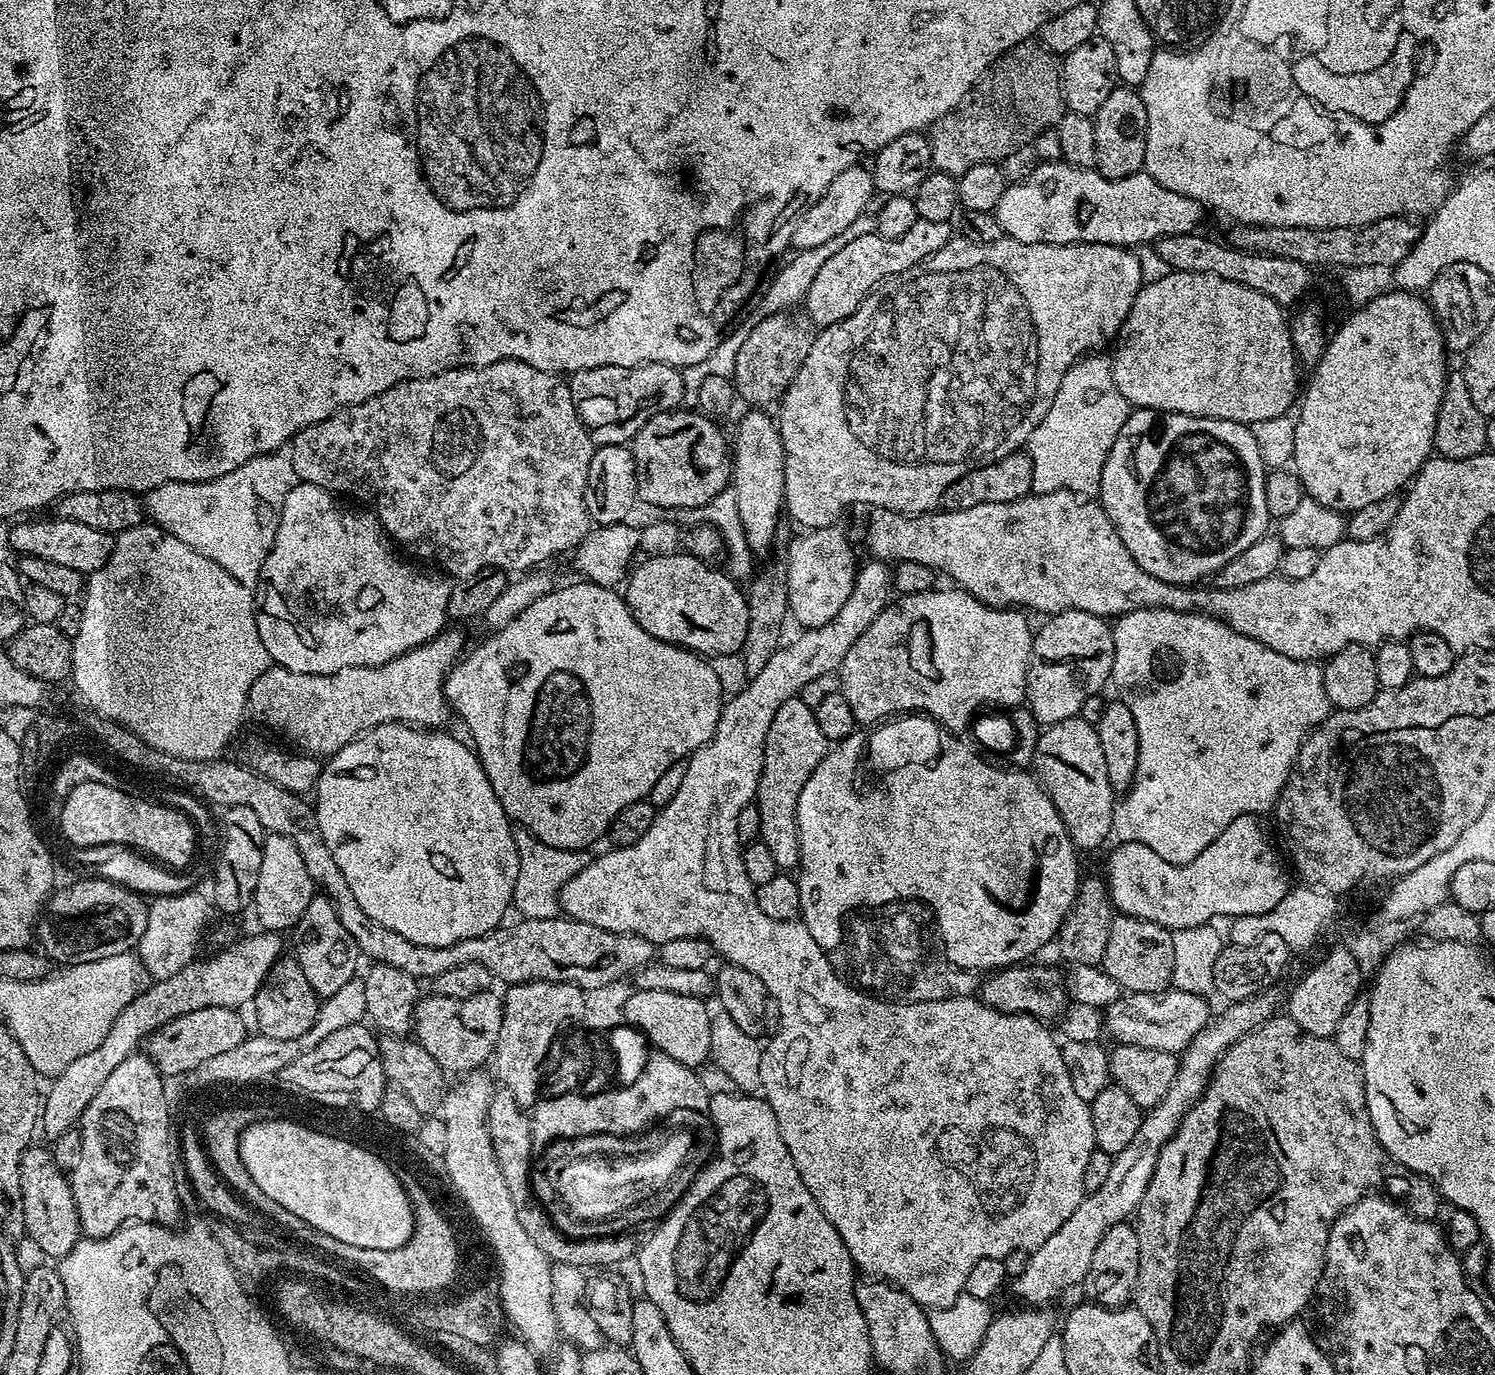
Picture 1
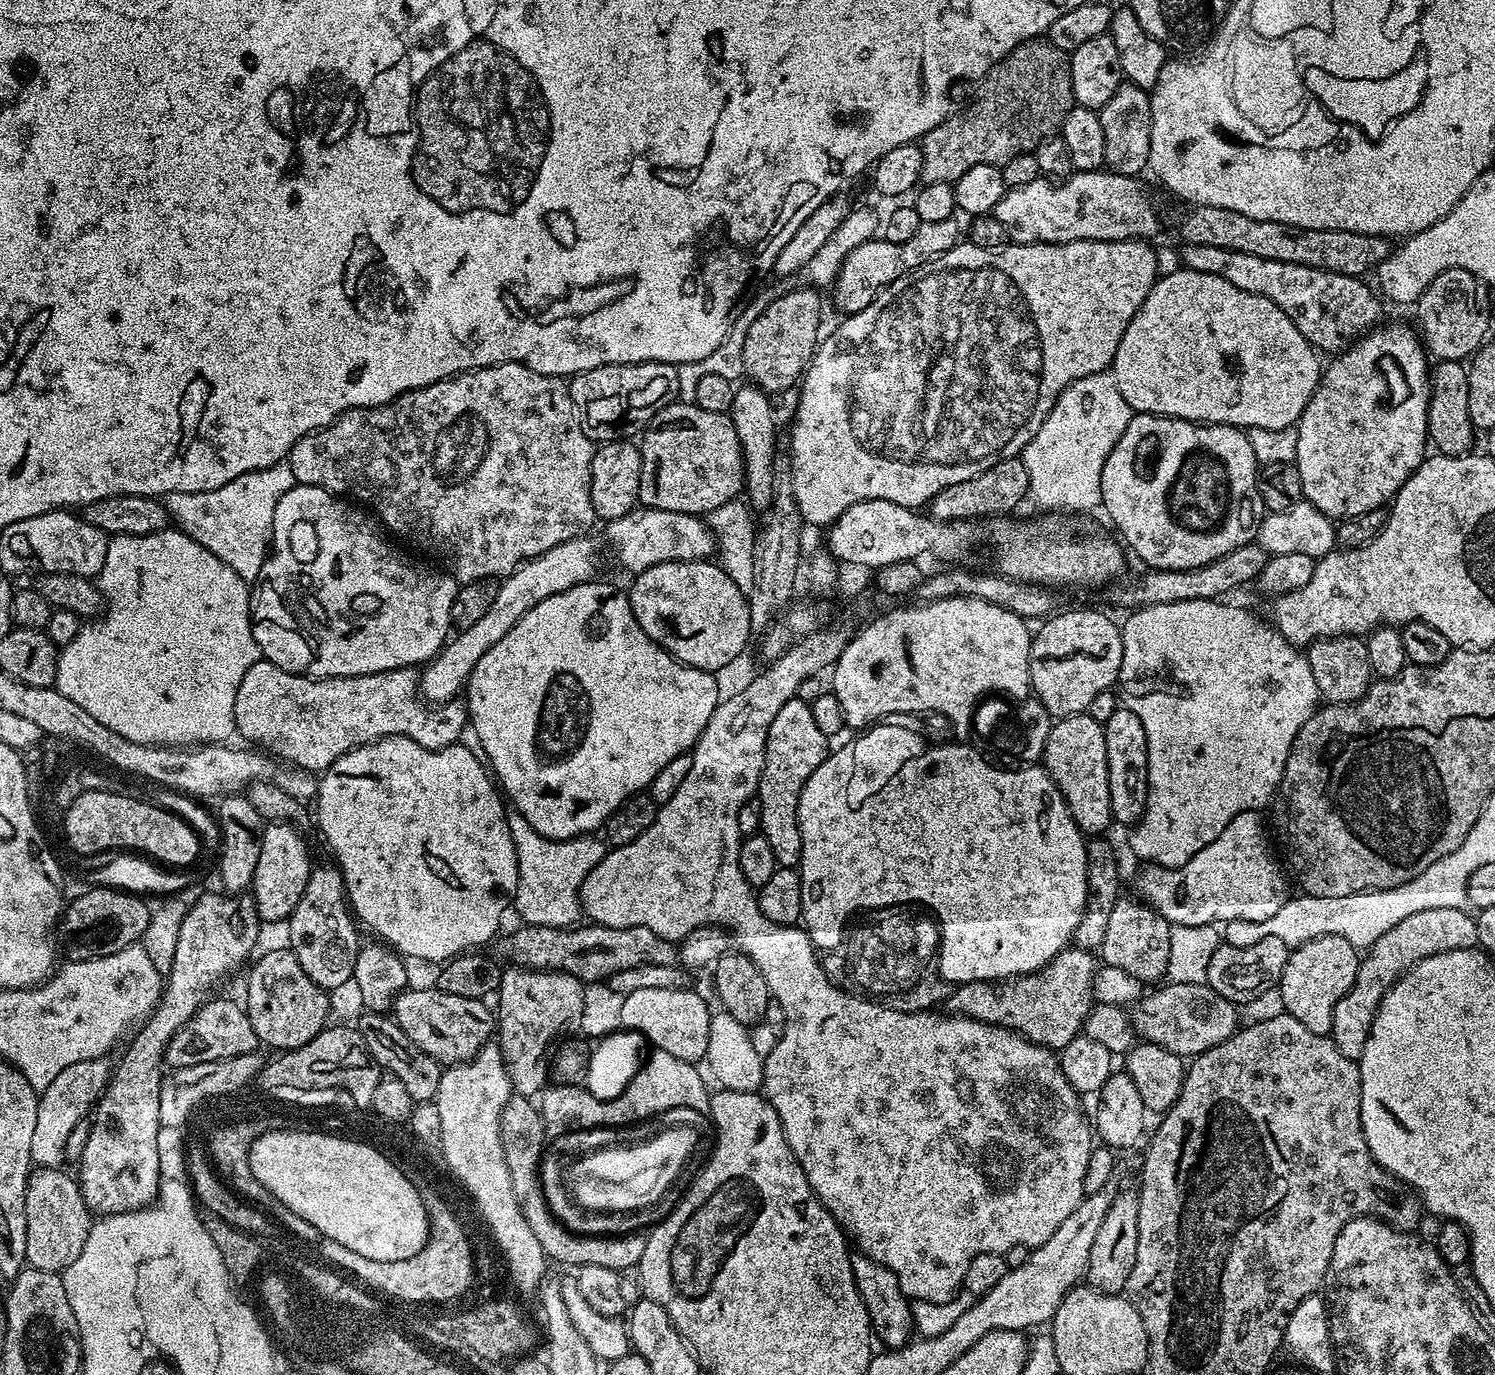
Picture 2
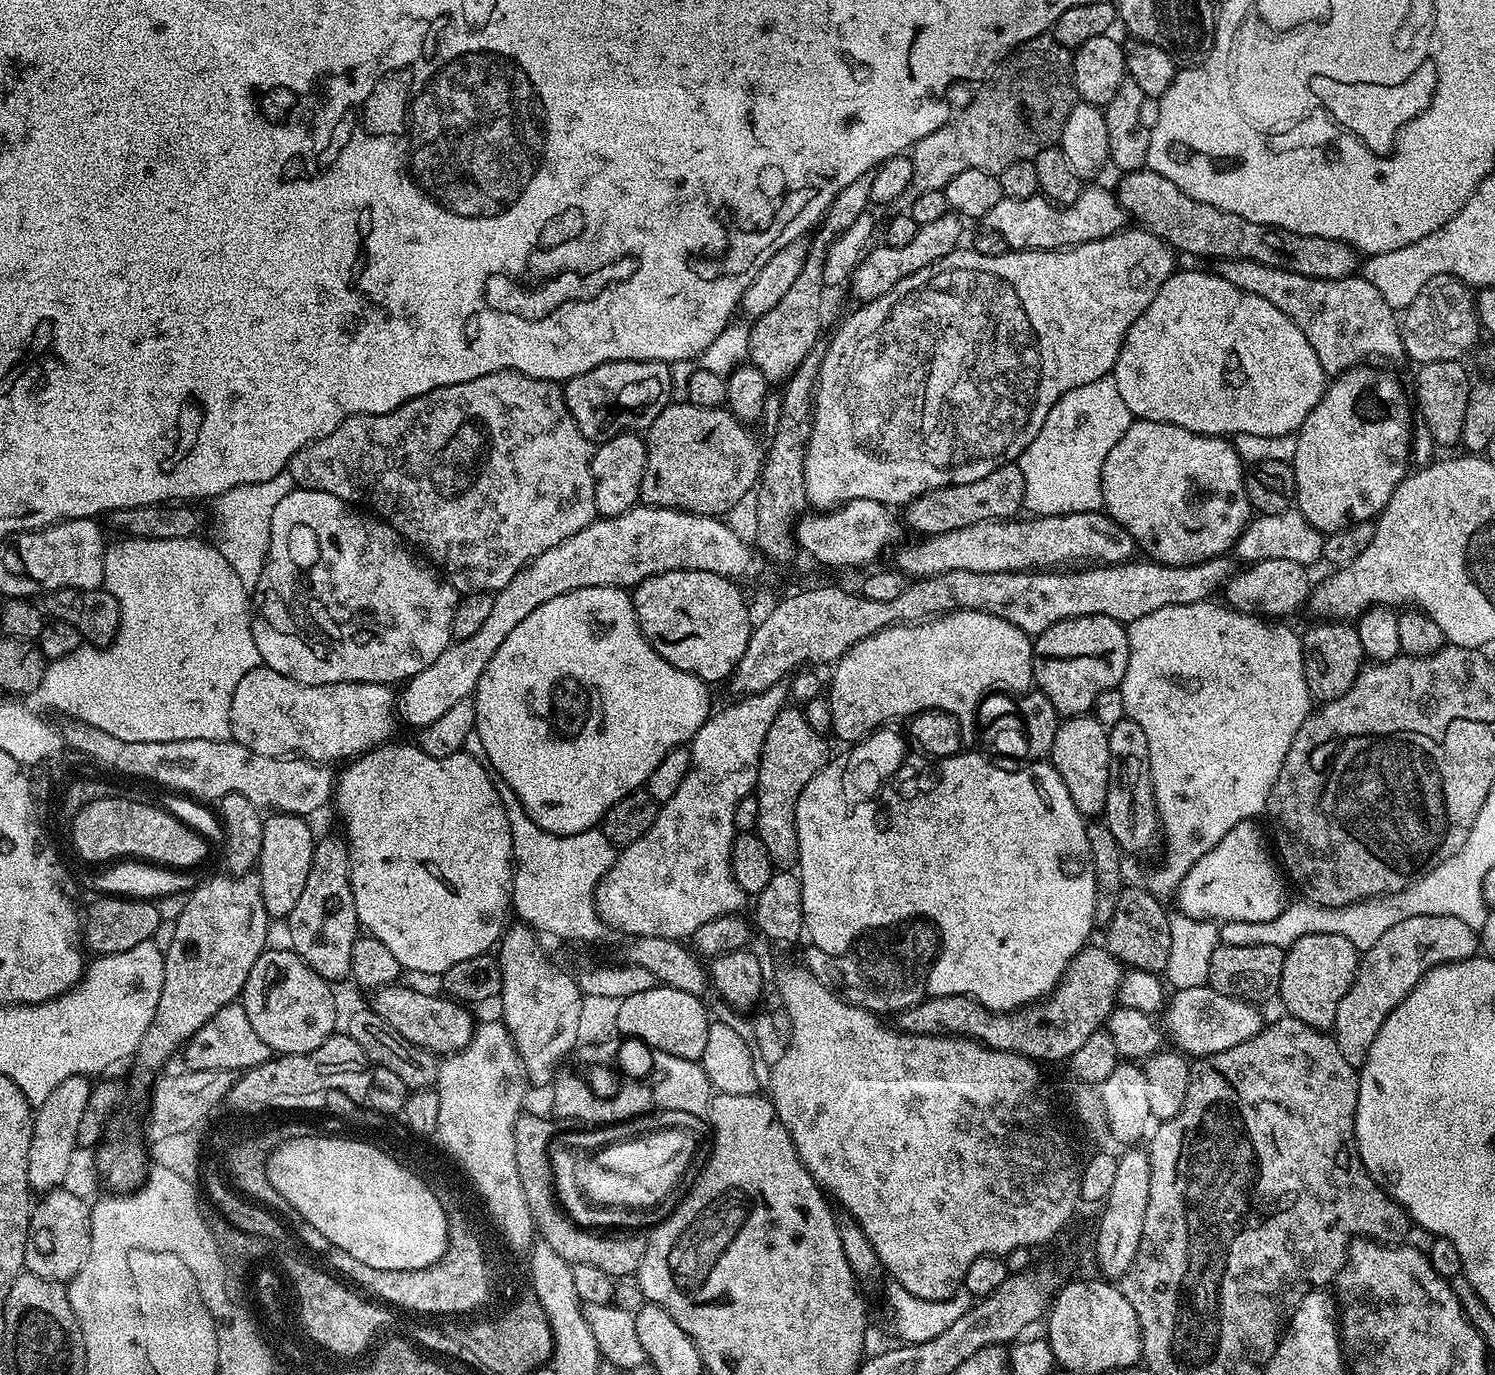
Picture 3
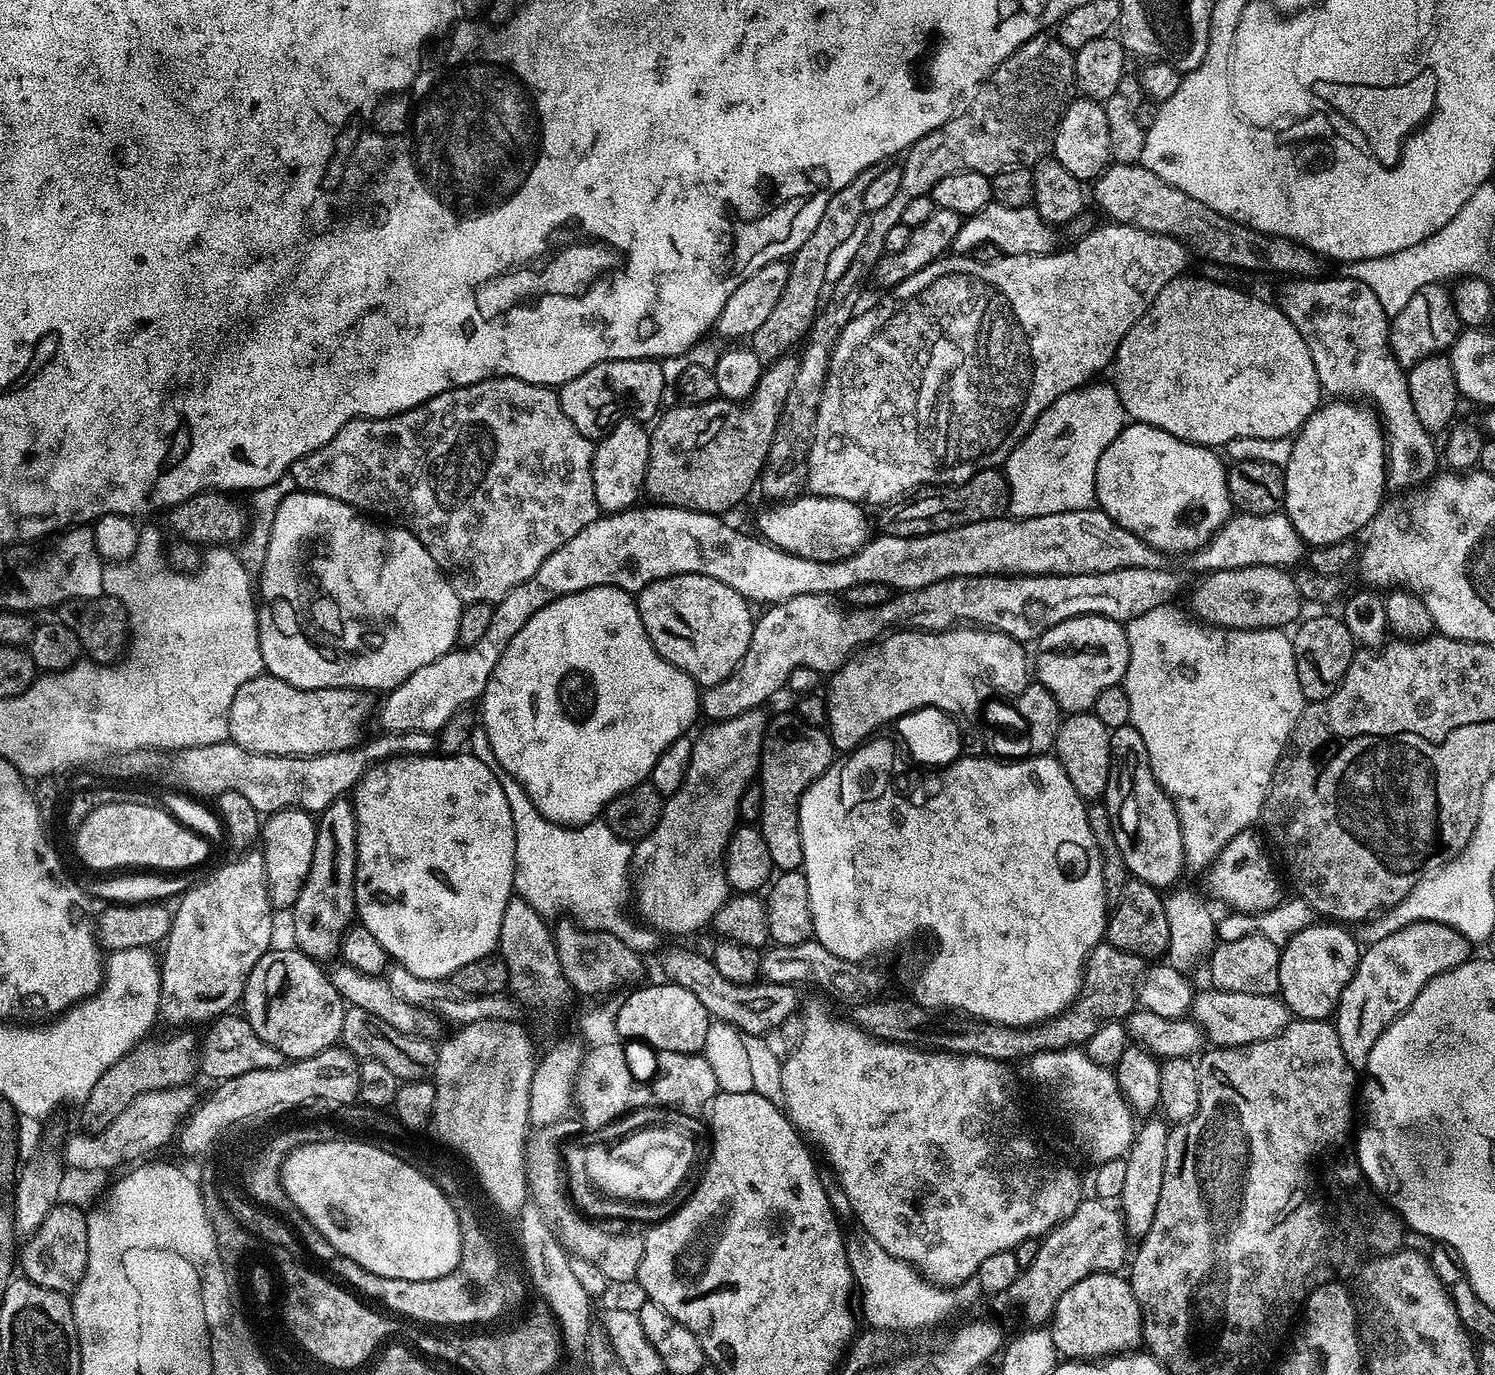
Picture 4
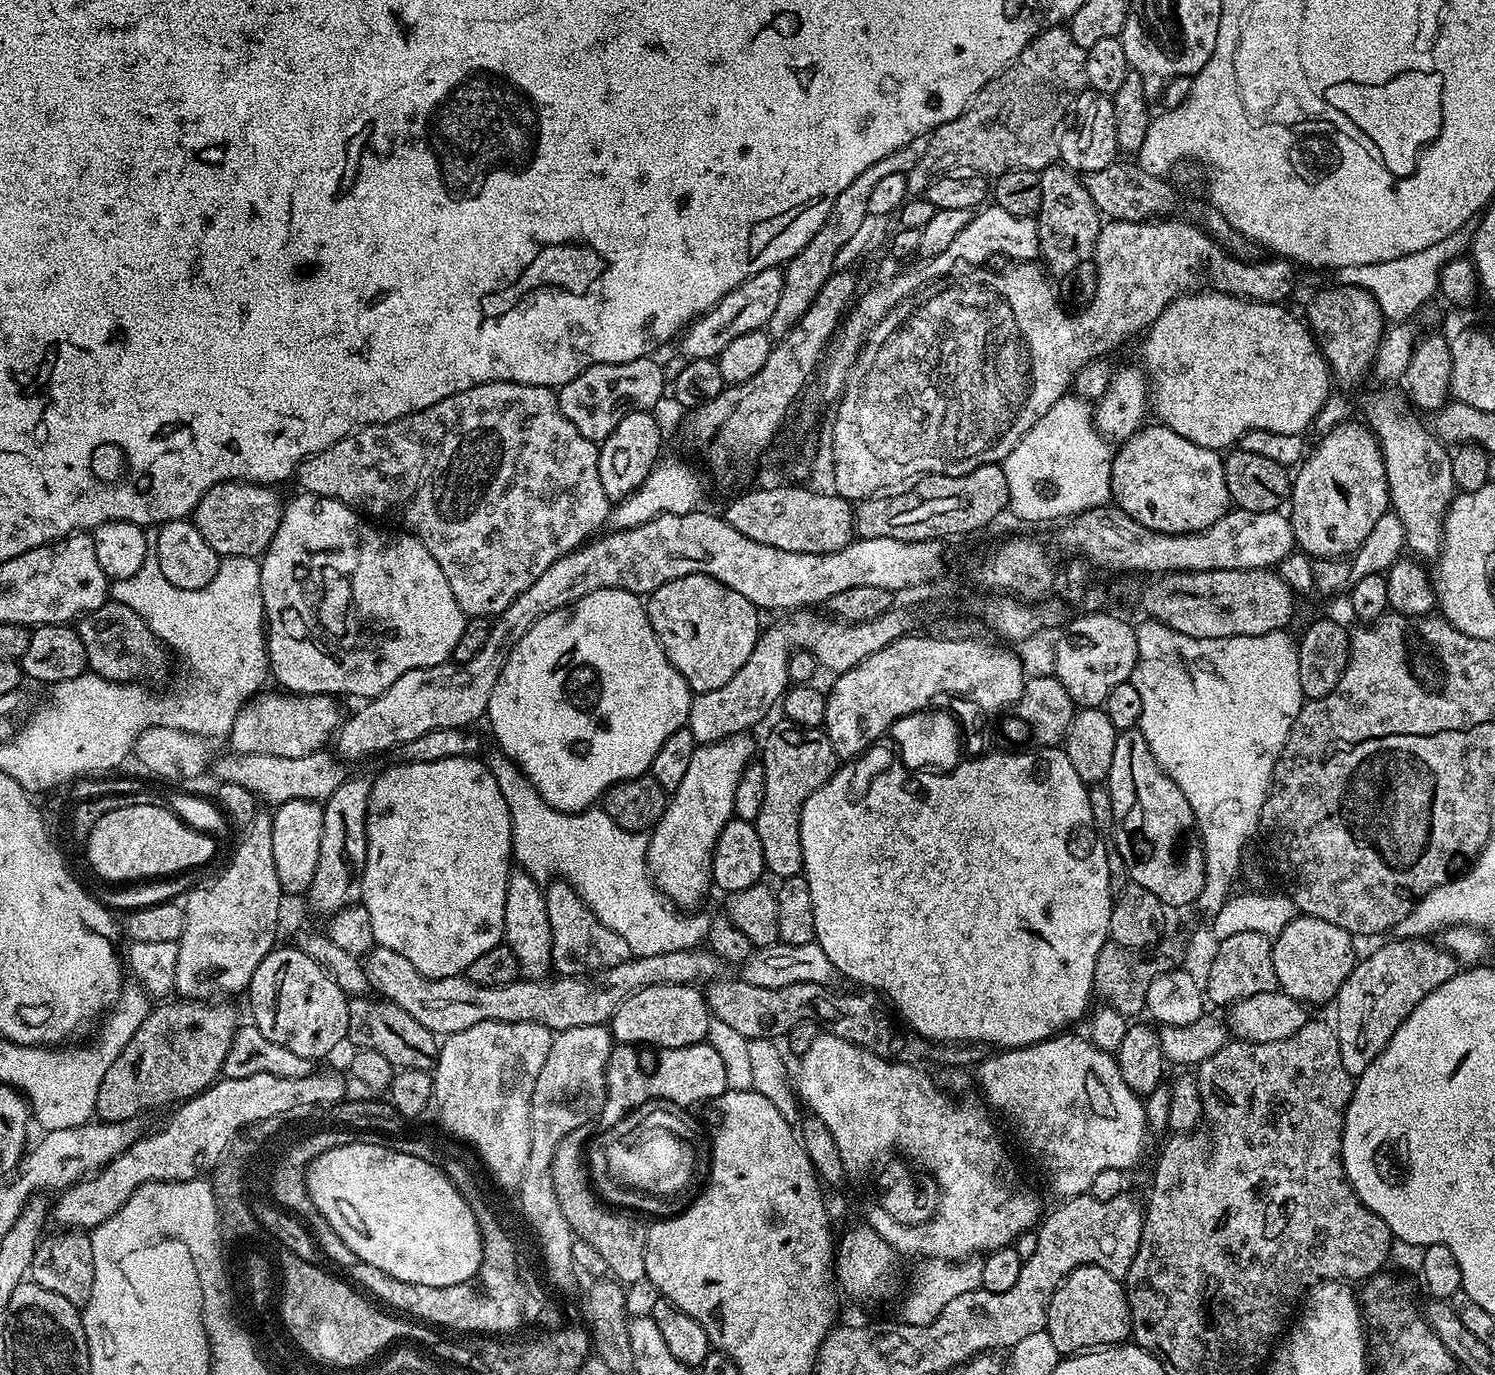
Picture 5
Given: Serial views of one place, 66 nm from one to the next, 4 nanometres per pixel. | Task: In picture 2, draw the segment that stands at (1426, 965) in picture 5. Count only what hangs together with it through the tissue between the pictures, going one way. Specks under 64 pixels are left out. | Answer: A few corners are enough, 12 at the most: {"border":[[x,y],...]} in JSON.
{"border":[[1418,910],[1363,953],[1330,1035],[1359,1061],[1386,991],[1420,960],[1474,948],[1476,916]]}

